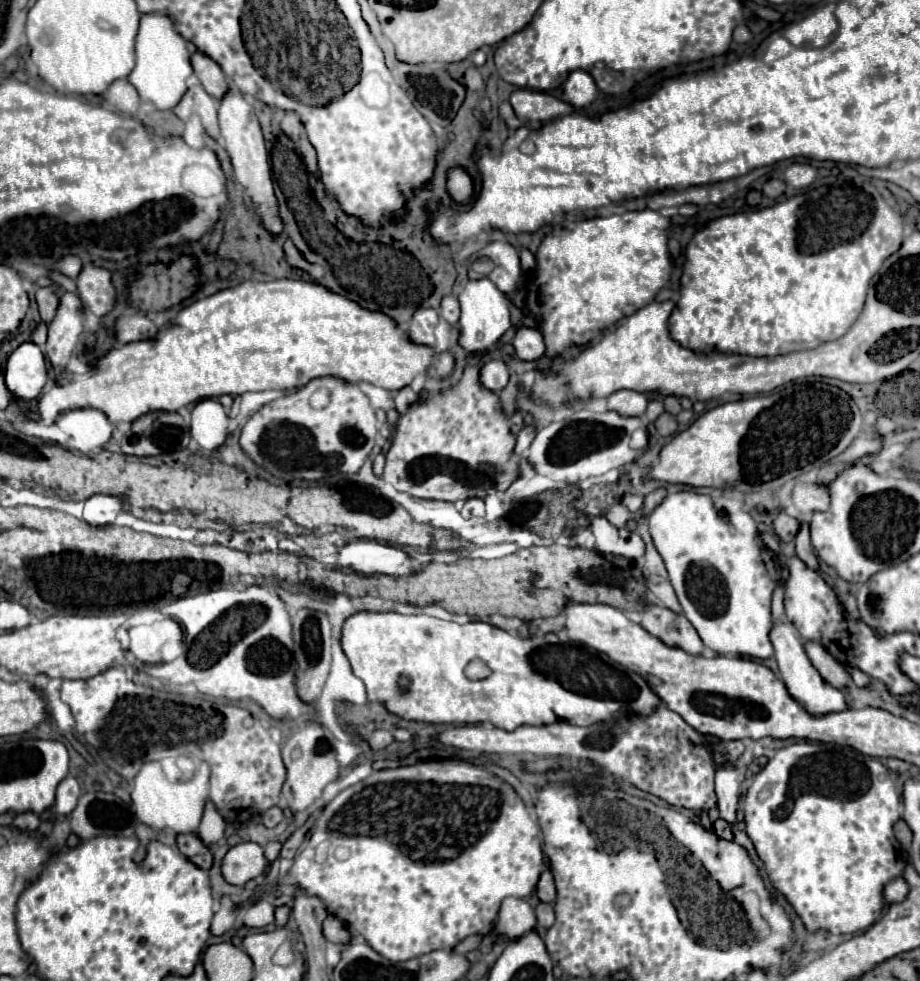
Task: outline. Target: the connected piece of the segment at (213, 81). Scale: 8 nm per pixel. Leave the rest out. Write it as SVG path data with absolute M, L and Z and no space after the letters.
M196 51L192 53L190 57L192 61L192 69L194 69L194 75L198 77L198 81L202 83L202 87L214 97L214 99L220 99L220 93L224 93L224 89L228 89L228 83L226 83L226 77L220 69L220 65L210 59L208 55Z

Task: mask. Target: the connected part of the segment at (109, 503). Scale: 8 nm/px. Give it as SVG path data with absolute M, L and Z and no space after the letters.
M92 495L84 505L84 521L90 525L110 525L124 511L124 499L112 495Z

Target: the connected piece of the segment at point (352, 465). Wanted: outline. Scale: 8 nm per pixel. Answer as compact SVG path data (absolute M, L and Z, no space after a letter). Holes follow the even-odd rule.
M322 377L310 381L294 393L286 393L284 397L274 399L258 413L254 413L242 429L240 447L252 461L276 477L286 481L314 481L326 475L324 469L330 473L356 473L370 455L376 433L376 413L360 387L338 377ZM318 389L326 389L330 393L330 403L322 409L314 409L310 405L310 397Z

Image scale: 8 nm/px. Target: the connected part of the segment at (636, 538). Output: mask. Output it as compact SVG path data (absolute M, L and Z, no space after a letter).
M594 517L590 529L594 533L594 549L600 553L614 553L630 559L640 559L646 553L646 543L636 531L616 529L606 517Z

